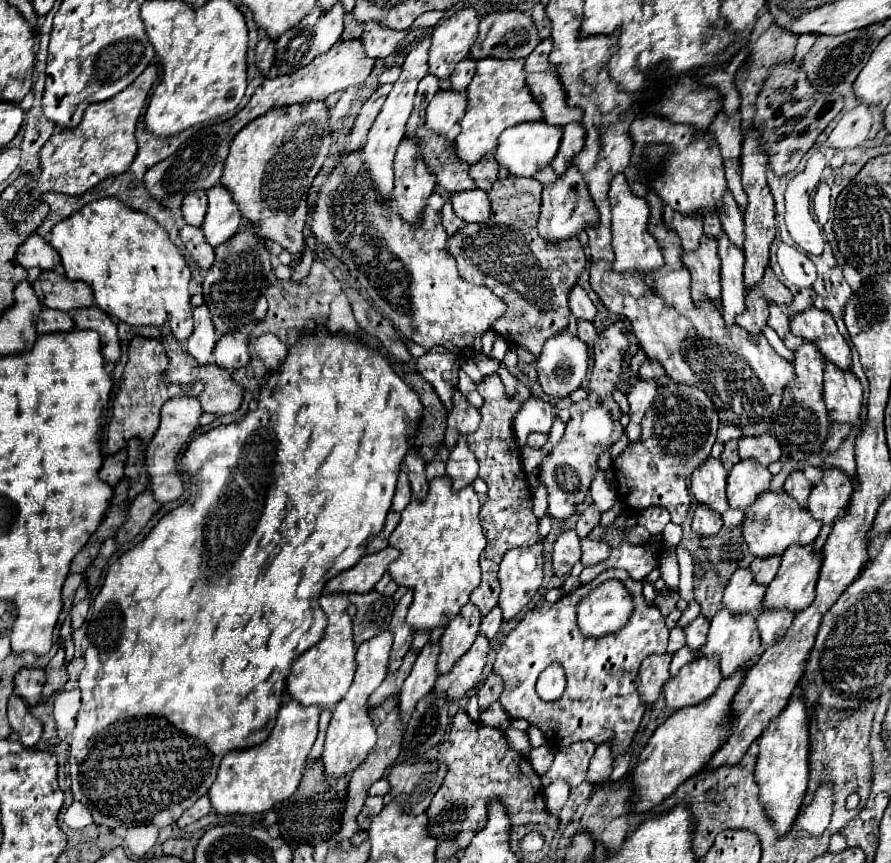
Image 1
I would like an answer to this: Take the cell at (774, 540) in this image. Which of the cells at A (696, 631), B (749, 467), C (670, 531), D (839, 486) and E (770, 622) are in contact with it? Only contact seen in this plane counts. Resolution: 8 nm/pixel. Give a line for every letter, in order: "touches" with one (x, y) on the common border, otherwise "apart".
A: apart
B: touches (756, 498)
C: apart
D: touches (818, 521)
E: apart

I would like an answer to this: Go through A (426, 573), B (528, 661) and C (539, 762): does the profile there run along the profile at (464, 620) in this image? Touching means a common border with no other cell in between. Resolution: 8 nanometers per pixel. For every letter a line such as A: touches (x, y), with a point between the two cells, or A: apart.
A: touches (457, 613)
B: apart
C: apart

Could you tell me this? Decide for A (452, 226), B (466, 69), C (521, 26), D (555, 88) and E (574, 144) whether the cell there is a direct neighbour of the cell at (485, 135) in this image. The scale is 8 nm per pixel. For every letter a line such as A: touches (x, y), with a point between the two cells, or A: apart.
A: apart
B: touches (472, 78)
C: touches (501, 59)
D: touches (533, 97)
E: apart

